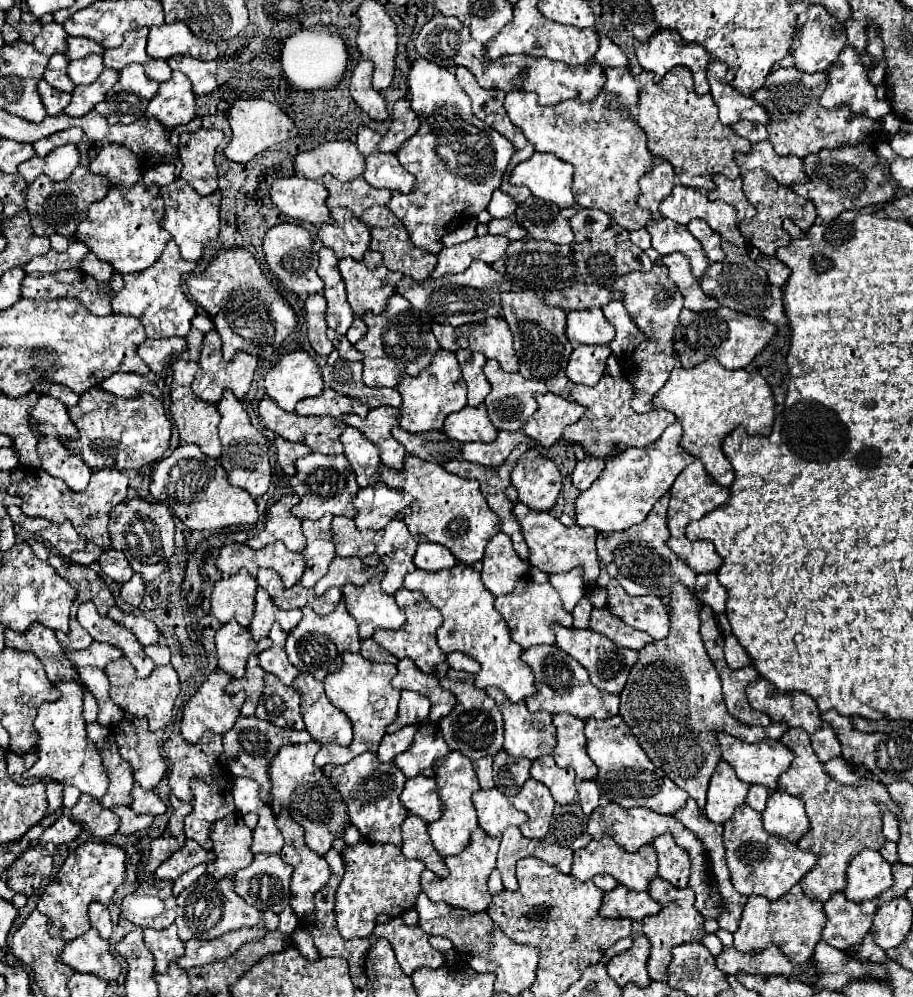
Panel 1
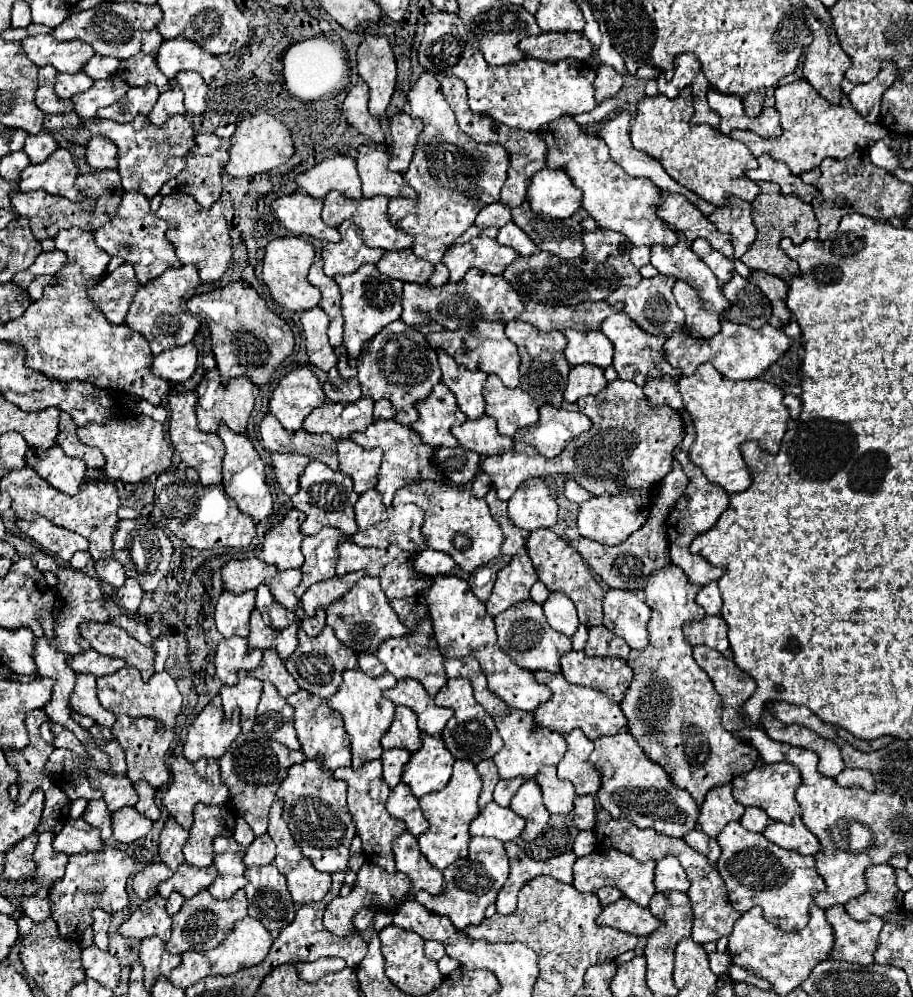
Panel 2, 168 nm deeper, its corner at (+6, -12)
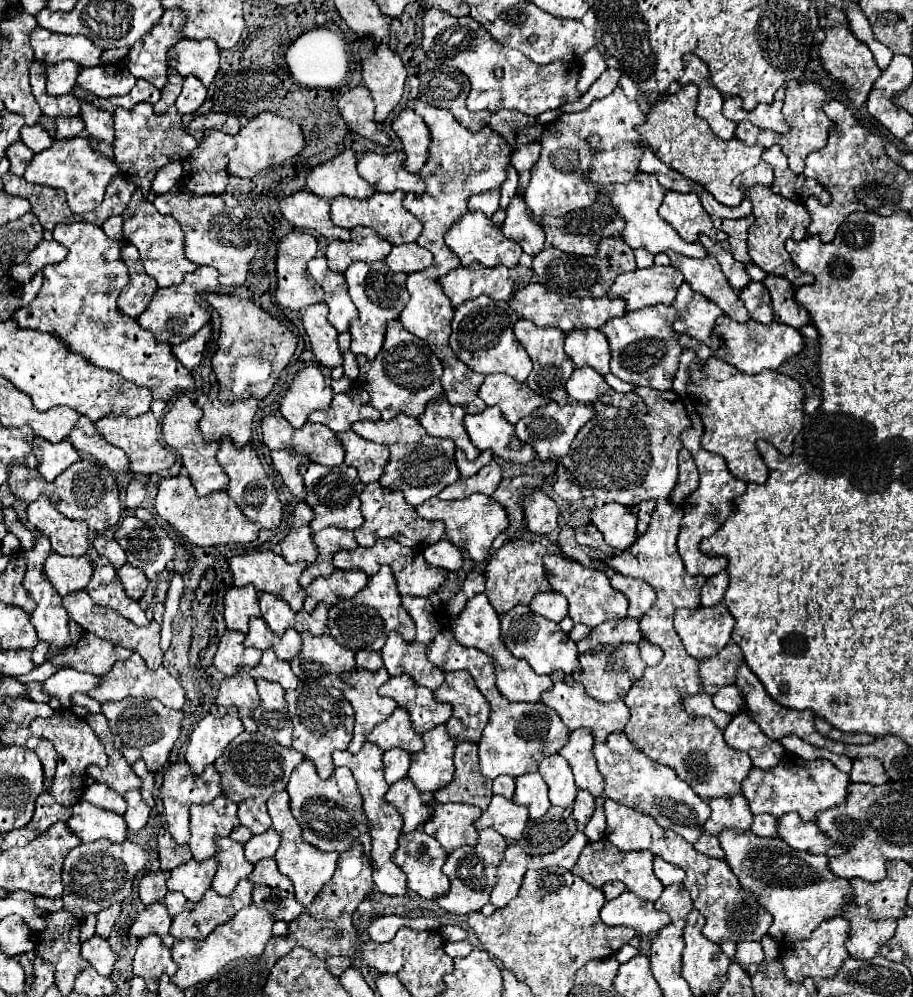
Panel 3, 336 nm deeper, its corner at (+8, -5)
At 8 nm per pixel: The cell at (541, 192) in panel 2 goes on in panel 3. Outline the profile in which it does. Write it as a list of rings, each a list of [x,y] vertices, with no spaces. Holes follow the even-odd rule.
[[[617,87],[611,95],[591,103],[585,111],[561,115],[555,123],[547,125],[541,135],[541,157],[531,169],[531,181],[523,195],[531,213],[535,217],[563,217],[573,209],[593,205],[603,185],[629,183],[639,173],[637,165],[645,151],[635,127],[645,119],[639,105],[629,101],[623,89]],[[591,135],[601,137],[599,149],[589,145],[587,139]],[[583,173],[597,173],[597,187],[589,183]]]

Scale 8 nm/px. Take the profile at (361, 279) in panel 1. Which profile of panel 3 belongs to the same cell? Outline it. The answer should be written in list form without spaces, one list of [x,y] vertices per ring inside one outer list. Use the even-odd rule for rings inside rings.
[[[385,261],[353,263],[345,271],[345,279],[349,285],[349,297],[355,303],[355,307],[359,309],[359,317],[351,323],[351,329],[349,329],[351,351],[355,355],[365,355],[367,359],[373,359],[381,351],[385,331],[387,331],[387,321],[399,319],[401,311],[405,309],[405,305],[409,301],[409,293],[405,289],[405,277],[407,275],[403,275],[403,273],[391,271],[385,265]]]

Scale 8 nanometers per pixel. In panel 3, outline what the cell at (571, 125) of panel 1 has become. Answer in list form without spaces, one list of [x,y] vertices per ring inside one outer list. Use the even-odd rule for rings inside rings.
[[[639,173],[633,177],[631,183],[627,185],[609,185],[609,187],[603,187],[603,193],[609,195],[613,207],[617,209],[619,217],[625,219],[625,229],[623,229],[623,239],[625,243],[631,247],[631,249],[647,249],[651,253],[665,253],[665,251],[675,251],[679,255],[685,255],[685,257],[697,257],[697,259],[703,259],[707,255],[707,249],[701,245],[701,243],[685,243],[679,233],[665,221],[659,217],[657,209],[663,201],[663,195],[665,195],[665,189],[657,183],[655,175],[647,175],[647,173]]]

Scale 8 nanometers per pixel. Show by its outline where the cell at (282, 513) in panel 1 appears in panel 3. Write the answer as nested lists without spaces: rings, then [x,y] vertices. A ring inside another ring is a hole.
[[[299,503],[295,509],[295,519],[289,535],[281,541],[281,555],[285,561],[307,561],[313,563],[317,559],[317,547],[313,543],[313,533],[309,529],[309,523],[313,519],[313,511],[307,503]]]

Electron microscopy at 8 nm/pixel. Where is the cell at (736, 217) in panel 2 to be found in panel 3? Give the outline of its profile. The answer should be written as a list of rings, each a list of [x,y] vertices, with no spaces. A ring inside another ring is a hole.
[[[745,217],[745,219],[723,219],[719,221],[719,229],[723,229],[729,235],[729,243],[731,243],[731,253],[737,261],[749,265],[749,253],[747,253],[747,229],[753,223],[753,217]]]

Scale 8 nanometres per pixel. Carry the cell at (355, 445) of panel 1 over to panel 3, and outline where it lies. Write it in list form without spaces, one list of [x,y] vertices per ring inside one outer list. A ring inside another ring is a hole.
[[[343,431],[337,437],[345,447],[345,465],[357,467],[359,479],[365,485],[379,481],[389,459],[387,447],[361,439],[355,431]]]

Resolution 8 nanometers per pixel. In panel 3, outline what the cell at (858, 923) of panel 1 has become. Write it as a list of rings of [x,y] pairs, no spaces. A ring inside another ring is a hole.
[[[849,905],[843,915],[851,923],[849,941],[845,943],[849,955],[853,959],[871,959],[879,953],[883,943],[887,943],[895,935],[897,919],[873,919],[859,905]]]

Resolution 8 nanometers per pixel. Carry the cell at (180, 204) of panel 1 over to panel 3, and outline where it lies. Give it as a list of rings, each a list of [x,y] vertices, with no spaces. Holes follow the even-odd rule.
[[[173,187],[163,195],[155,195],[153,205],[159,213],[173,215],[185,233],[185,255],[195,265],[219,269],[219,281],[225,287],[241,287],[249,275],[249,263],[255,259],[259,243],[249,227],[243,207],[233,195],[195,195],[187,187]]]

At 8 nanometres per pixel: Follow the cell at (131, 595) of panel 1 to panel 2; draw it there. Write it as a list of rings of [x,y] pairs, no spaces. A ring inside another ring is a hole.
[[[127,578],[123,588],[117,590],[117,596],[119,596],[119,604],[123,610],[127,612],[137,612],[139,604],[141,604],[141,598],[143,598],[143,590],[139,586],[139,582],[135,582],[133,578]]]

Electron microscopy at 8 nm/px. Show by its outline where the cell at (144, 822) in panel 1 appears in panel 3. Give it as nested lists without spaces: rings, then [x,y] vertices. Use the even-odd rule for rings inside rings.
[[[139,789],[127,791],[125,793],[125,801],[127,801],[127,811],[125,811],[123,817],[125,817],[125,823],[127,823],[129,831],[135,833],[135,831],[139,831],[147,823],[151,809],[143,803]]]

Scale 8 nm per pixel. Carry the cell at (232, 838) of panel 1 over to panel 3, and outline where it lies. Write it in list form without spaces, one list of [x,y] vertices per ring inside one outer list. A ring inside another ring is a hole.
[[[217,837],[217,861],[219,869],[213,879],[213,889],[219,895],[229,895],[241,879],[247,879],[253,871],[253,865],[243,855],[243,845],[231,837]]]

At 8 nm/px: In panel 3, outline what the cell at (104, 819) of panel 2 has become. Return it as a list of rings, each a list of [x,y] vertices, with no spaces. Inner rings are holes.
[[[97,781],[85,789],[83,799],[101,807],[101,809],[111,809],[119,815],[123,815],[125,809],[127,809],[127,803],[125,803],[123,795],[111,791],[111,787],[107,787],[105,783],[97,783]]]

